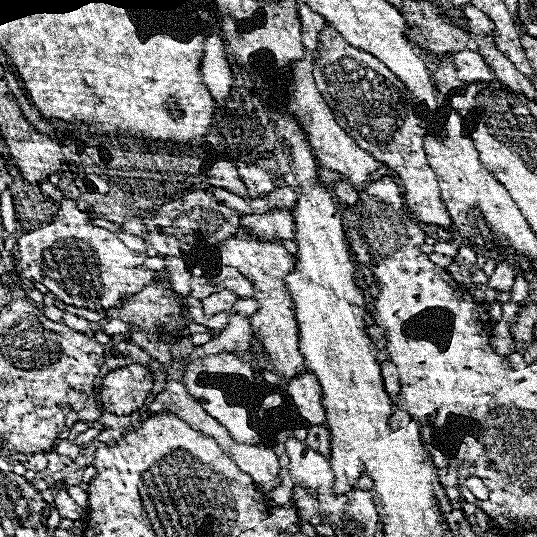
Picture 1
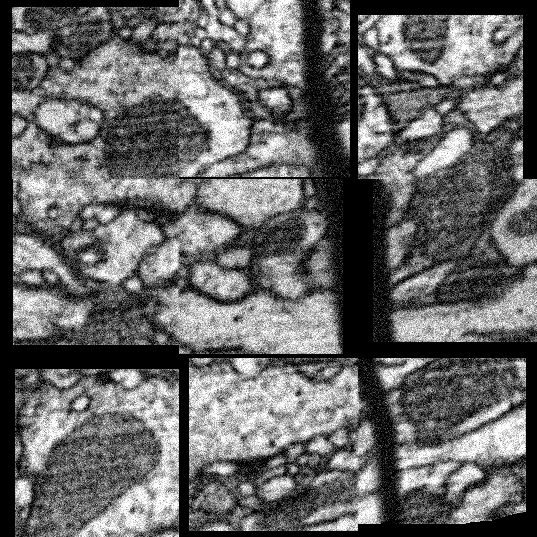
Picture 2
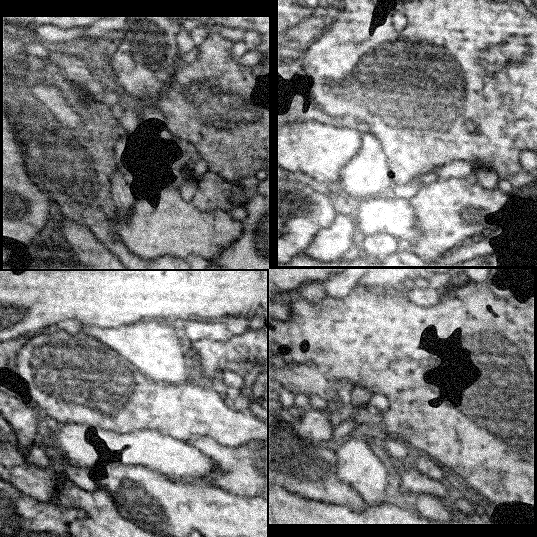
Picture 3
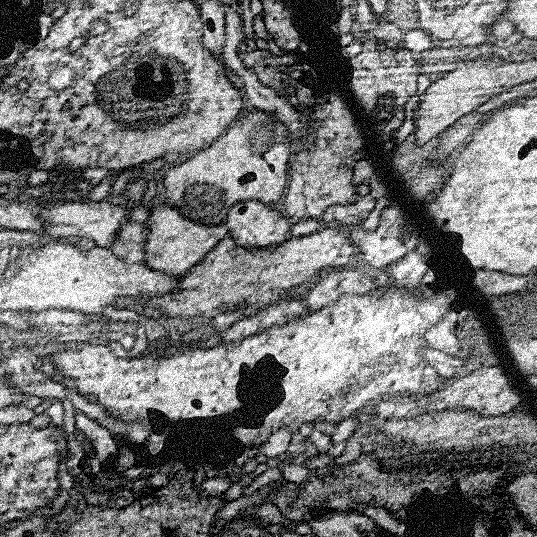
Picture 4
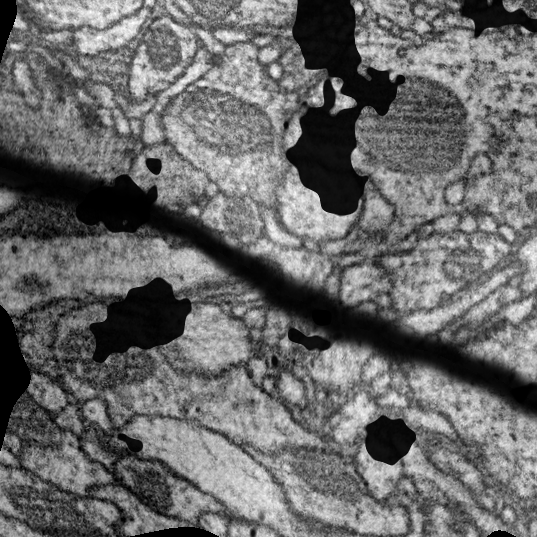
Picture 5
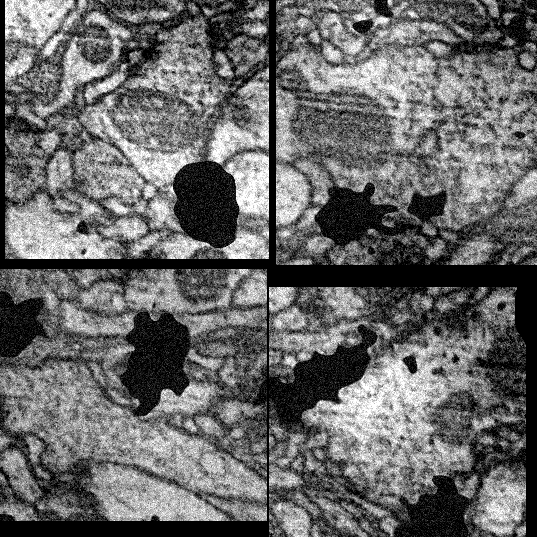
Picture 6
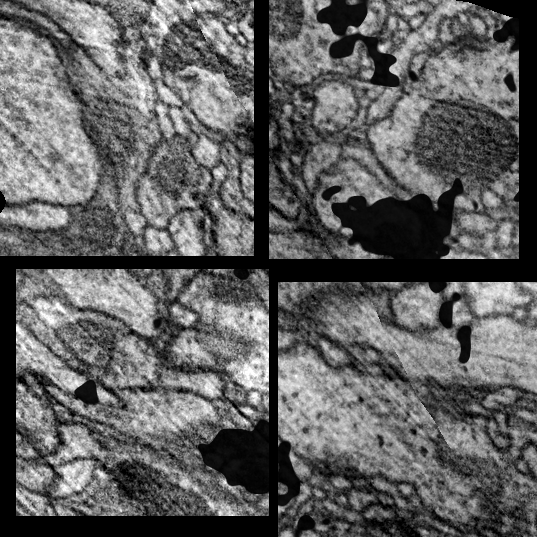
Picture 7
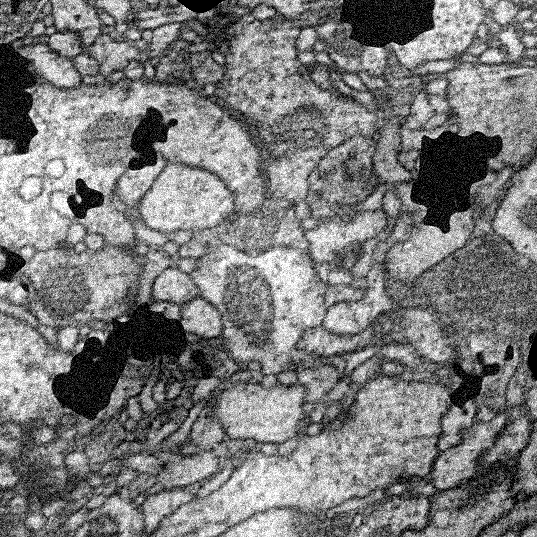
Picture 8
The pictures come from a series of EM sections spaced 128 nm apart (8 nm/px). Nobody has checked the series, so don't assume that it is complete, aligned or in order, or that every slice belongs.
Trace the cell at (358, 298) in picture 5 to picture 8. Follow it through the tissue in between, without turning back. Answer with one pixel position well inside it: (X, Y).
(173, 286)

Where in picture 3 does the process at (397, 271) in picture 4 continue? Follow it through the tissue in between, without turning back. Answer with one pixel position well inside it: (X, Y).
(86, 246)

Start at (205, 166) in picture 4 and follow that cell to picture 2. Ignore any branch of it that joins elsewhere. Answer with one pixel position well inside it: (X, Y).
(263, 191)

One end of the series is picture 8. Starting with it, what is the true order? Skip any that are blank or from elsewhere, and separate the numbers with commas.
8, 6, 5, 3, 2, 1, 7, 4

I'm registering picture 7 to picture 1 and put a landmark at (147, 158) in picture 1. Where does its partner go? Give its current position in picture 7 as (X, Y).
(98, 129)

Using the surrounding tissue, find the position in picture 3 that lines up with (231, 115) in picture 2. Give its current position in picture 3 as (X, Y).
(333, 66)

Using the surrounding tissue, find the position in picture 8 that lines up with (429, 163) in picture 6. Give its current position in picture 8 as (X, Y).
(22, 182)

